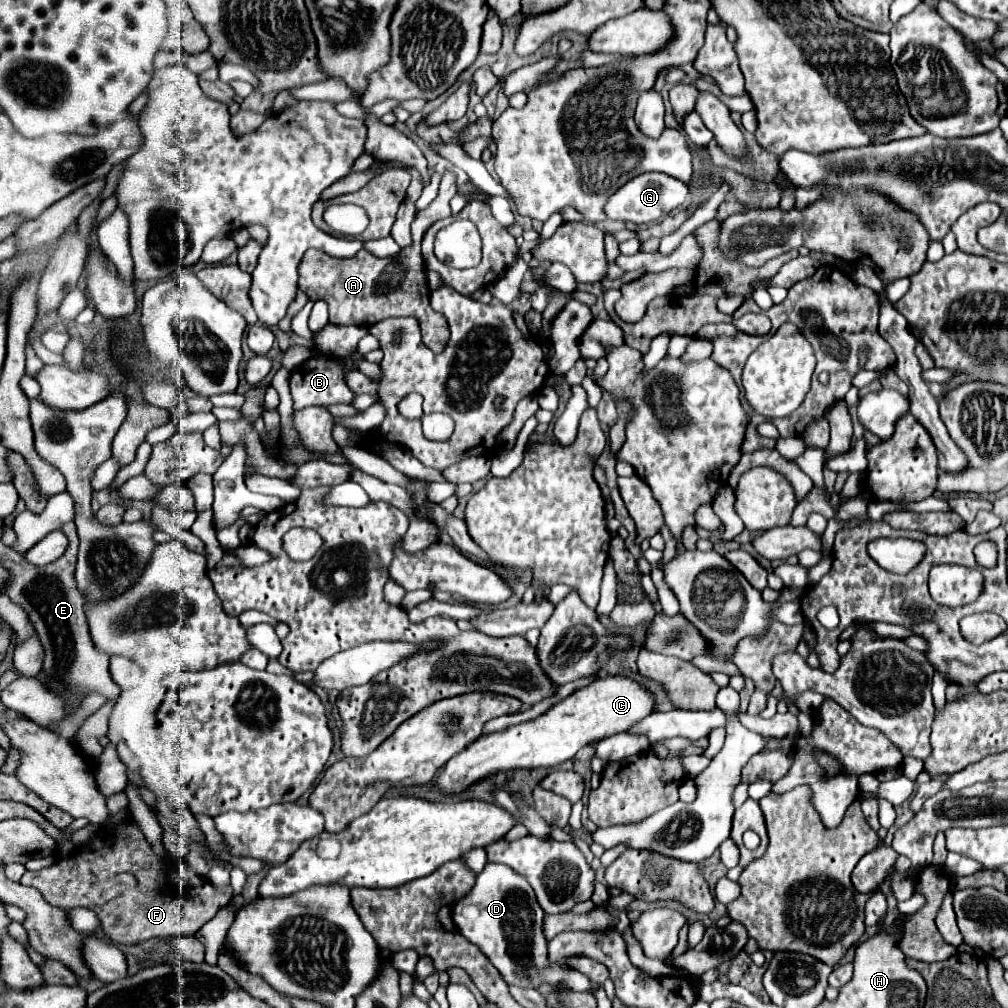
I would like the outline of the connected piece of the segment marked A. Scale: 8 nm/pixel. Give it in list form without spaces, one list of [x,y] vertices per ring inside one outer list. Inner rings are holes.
[[[446,171],[436,199],[424,209],[418,211],[412,221],[412,245],[402,247],[398,257],[378,259],[368,251],[358,251],[354,257],[336,259],[318,249],[308,249],[300,261],[298,287],[308,295],[310,301],[326,301],[330,309],[332,325],[374,325],[386,317],[410,315],[418,321],[432,323],[440,319],[440,313],[434,313],[428,303],[428,279],[420,243],[424,233],[442,217],[450,217],[450,199],[456,195],[456,175]]]

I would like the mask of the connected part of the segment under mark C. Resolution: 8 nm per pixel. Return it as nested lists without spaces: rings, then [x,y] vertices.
[[[626,677],[596,679],[592,685],[578,689],[532,721],[478,737],[472,745],[446,763],[446,767],[434,779],[434,787],[446,795],[458,795],[470,785],[500,771],[558,767],[560,763],[572,759],[588,743],[624,733],[650,713],[654,713],[652,697],[636,681]]]

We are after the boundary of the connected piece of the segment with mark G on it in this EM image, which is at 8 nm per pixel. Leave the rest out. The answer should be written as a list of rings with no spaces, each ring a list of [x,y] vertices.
[[[644,173],[628,181],[624,187],[618,189],[606,203],[606,215],[610,219],[620,219],[620,221],[632,221],[636,225],[644,223],[654,223],[666,213],[674,211],[684,203],[684,197],[688,193],[688,185],[684,181],[678,181],[676,177],[670,177],[666,173]]]

